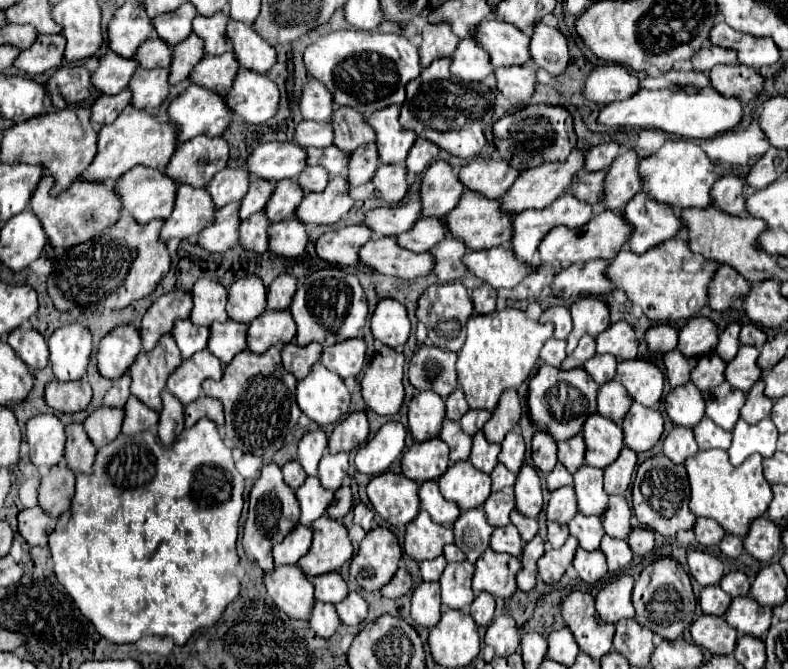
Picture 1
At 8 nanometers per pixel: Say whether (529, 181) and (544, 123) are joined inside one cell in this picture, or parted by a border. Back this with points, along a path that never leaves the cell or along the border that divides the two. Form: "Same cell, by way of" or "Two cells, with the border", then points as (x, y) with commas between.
Two cells, with the border (520, 174), (529, 169), (540, 167), (543, 163), (564, 163), (569, 158), (572, 150), (576, 148)

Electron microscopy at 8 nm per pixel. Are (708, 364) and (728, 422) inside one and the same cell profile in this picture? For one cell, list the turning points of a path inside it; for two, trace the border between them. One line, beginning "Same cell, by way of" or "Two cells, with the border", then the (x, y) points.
Two cells, with the border (703, 392), (710, 391), (711, 389), (718, 387), (721, 383), (724, 383), (726, 380)

